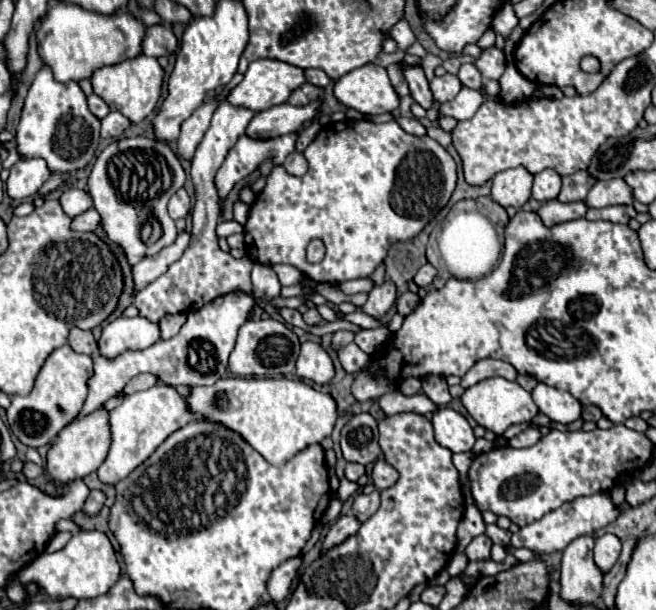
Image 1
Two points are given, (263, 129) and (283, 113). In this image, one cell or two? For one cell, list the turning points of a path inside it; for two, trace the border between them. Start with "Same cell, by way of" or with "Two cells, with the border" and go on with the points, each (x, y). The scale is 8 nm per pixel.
Same cell, by way of (267, 119)

